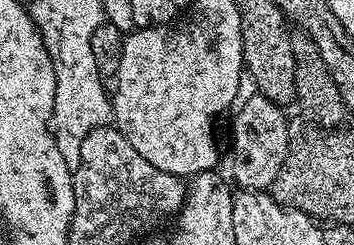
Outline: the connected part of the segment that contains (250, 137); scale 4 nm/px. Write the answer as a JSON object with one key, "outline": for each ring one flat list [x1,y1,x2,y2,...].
{"outline":[[256,94,244,101,242,106,233,112,234,120,230,123,230,143,234,146,234,179,243,191,266,191,276,181,276,173,280,173,280,165,284,165,284,157,288,153,292,127,286,124,286,115,279,104,268,97]]}

